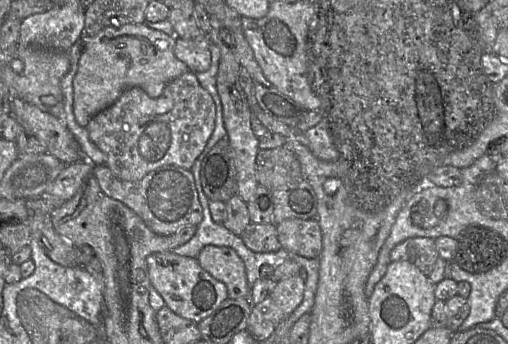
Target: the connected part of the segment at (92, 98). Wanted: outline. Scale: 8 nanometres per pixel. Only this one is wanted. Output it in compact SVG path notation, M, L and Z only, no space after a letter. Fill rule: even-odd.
M145 23L107 25L92 37L83 37L83 48L73 79L73 115L86 127L99 112L112 105L124 90L139 87L151 98L158 98L167 84L189 68L174 54L177 37L153 30Z

